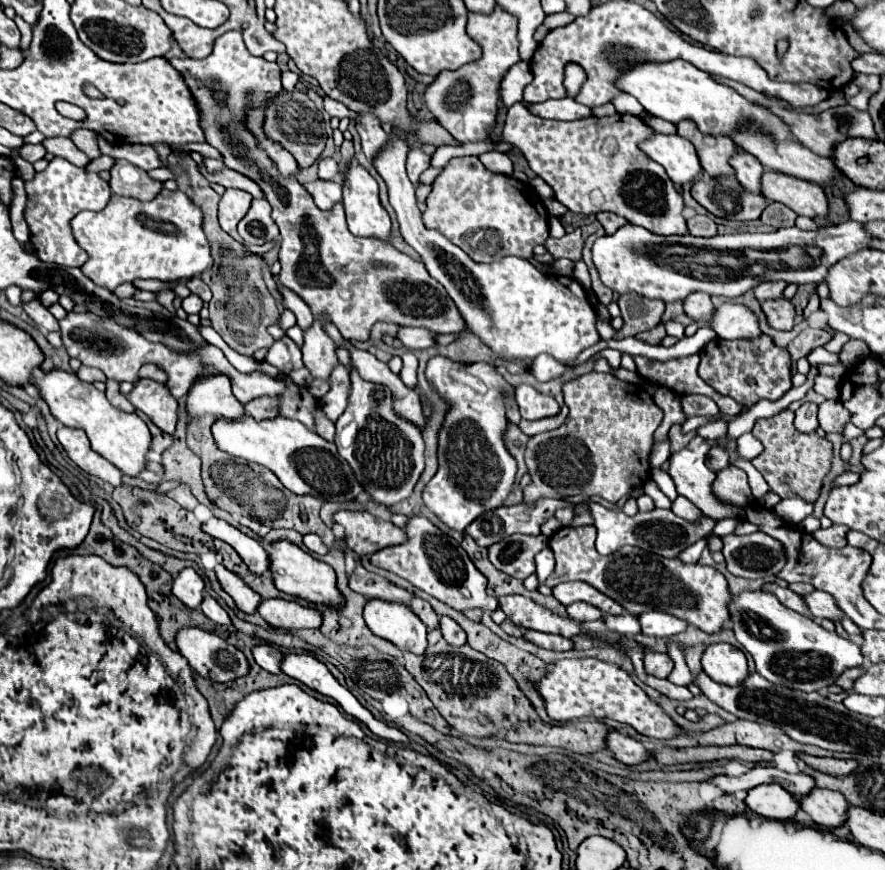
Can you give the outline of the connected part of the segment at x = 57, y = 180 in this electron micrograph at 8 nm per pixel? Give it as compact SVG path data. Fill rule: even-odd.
M51 159L43 173L37 173L31 181L25 183L27 191L27 207L25 221L31 231L31 243L35 247L35 255L43 263L53 263L61 267L83 267L87 261L87 253L77 245L71 233L71 219L83 211L101 211L109 203L109 183L103 181L97 173L87 169L79 169L65 159Z

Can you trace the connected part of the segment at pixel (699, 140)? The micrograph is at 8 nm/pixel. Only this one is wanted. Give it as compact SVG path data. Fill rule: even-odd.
M685 119L679 121L677 125L677 135L689 139L699 155L699 163L701 167L711 175L733 175L731 173L731 165L729 165L729 157L735 153L735 143L725 137L725 135L703 135L693 121Z

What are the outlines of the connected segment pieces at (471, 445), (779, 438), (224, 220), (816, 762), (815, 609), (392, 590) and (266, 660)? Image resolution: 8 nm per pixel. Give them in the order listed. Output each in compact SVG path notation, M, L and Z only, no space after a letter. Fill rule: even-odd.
M433 357L425 371L431 385L437 387L439 395L451 403L451 411L439 433L439 471L425 485L425 505L451 529L465 531L483 511L497 509L511 493L517 463L503 447L505 431L505 399L501 391L509 391L513 399L513 387L497 373L493 365L473 363L463 365L443 357ZM503 479L503 487L497 487Z
M783 409L781 413L759 419L751 431L761 443L763 453L753 461L757 471L767 481L769 489L779 497L801 497L807 503L815 503L823 487L823 477L831 469L831 443L817 433L801 433L793 425L793 411Z
M227 189L219 201L219 225L225 233L229 233L235 241L241 243L241 237L237 233L237 223L245 217L245 213L251 207L251 195L239 189Z
M799 755L799 757L805 759L805 763L809 763L813 769L819 769L831 775L847 775L857 767L857 763L851 759L823 759L823 757L811 757L811 755Z
M815 589L813 593L803 595L803 601L813 619L837 619L839 621L843 617L839 607L835 607L835 601L831 599L831 595L827 595L825 591Z
M357 563L355 571L349 575L349 587L355 593L365 595L367 599L377 597L377 599L387 599L387 601L399 601L399 603L409 603L411 593L407 593L405 589L397 587L395 583L391 583L389 579L367 571L361 563Z
M255 645L251 649L251 653L253 653L253 659L255 659L255 663L259 667L263 667L269 673L279 673L279 657L281 657L281 651L277 651L271 645Z

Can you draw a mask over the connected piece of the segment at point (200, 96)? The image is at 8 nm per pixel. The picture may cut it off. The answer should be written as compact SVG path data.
M235 31L221 35L213 45L213 53L205 59L171 57L169 63L183 77L199 107L199 127L203 127L205 143L221 153L225 167L253 179L271 203L271 217L281 231L279 281L295 291L313 313L313 325L305 329L301 351L303 363L315 379L329 379L329 371L337 363L337 343L325 333L325 321L331 321L343 339L357 341L367 341L377 321L425 327L437 333L461 333L467 329L453 299L427 273L423 263L413 261L381 239L351 235L341 203L335 203L329 211L317 209L305 187L291 175L283 177L259 147L259 141L247 129L245 117L251 107L283 91L277 63L253 57Z

